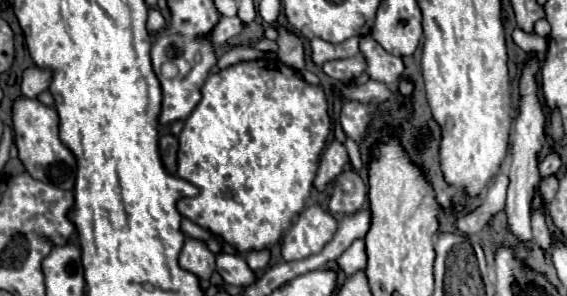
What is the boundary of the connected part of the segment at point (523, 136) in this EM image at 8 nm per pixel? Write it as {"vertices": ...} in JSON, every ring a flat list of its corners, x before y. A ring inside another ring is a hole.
{"vertices":[[531,60,521,78,521,108,519,108,519,118,515,120,515,134,513,134,513,152,511,152,511,166,509,166,509,190,507,190,507,216,509,216,509,226,511,230,525,242,529,244,531,240,531,196,535,192,535,184,539,180,539,170,537,170,537,152,545,144,545,114,539,106,537,100,537,84,535,84,535,70,537,70,537,60]]}

